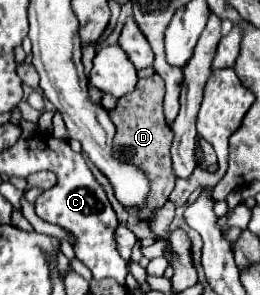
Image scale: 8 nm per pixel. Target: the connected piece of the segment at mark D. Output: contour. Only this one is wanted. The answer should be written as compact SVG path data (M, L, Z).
M152 74L150 78L138 80L136 90L120 98L116 108L108 112L108 116L112 118L116 126L116 136L112 144L116 156L124 160L126 164L136 164L138 168L144 168L144 172L148 172L150 176L148 208L140 208L140 212L128 212L130 216L136 216L138 220L142 220L144 216L152 216L152 212L158 212L164 206L176 180L172 174L172 162L170 162L172 130L164 122L162 100L164 100L164 80L158 74Z

